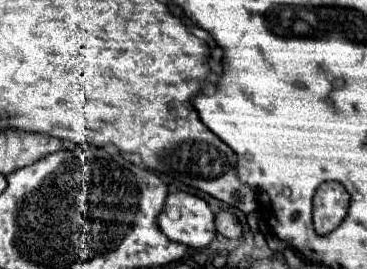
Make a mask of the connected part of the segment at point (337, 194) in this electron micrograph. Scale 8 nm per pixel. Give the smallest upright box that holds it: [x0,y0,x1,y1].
[313,183,349,233]

